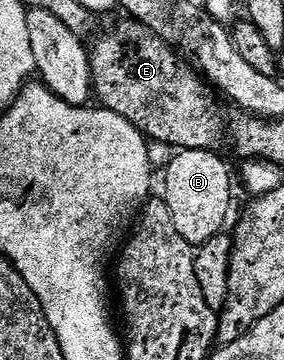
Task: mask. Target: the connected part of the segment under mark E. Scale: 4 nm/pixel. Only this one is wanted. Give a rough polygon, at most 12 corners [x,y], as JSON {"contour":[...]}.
{"contour":[[135,19],[96,37],[100,107],[152,143],[212,151],[212,87]]}

